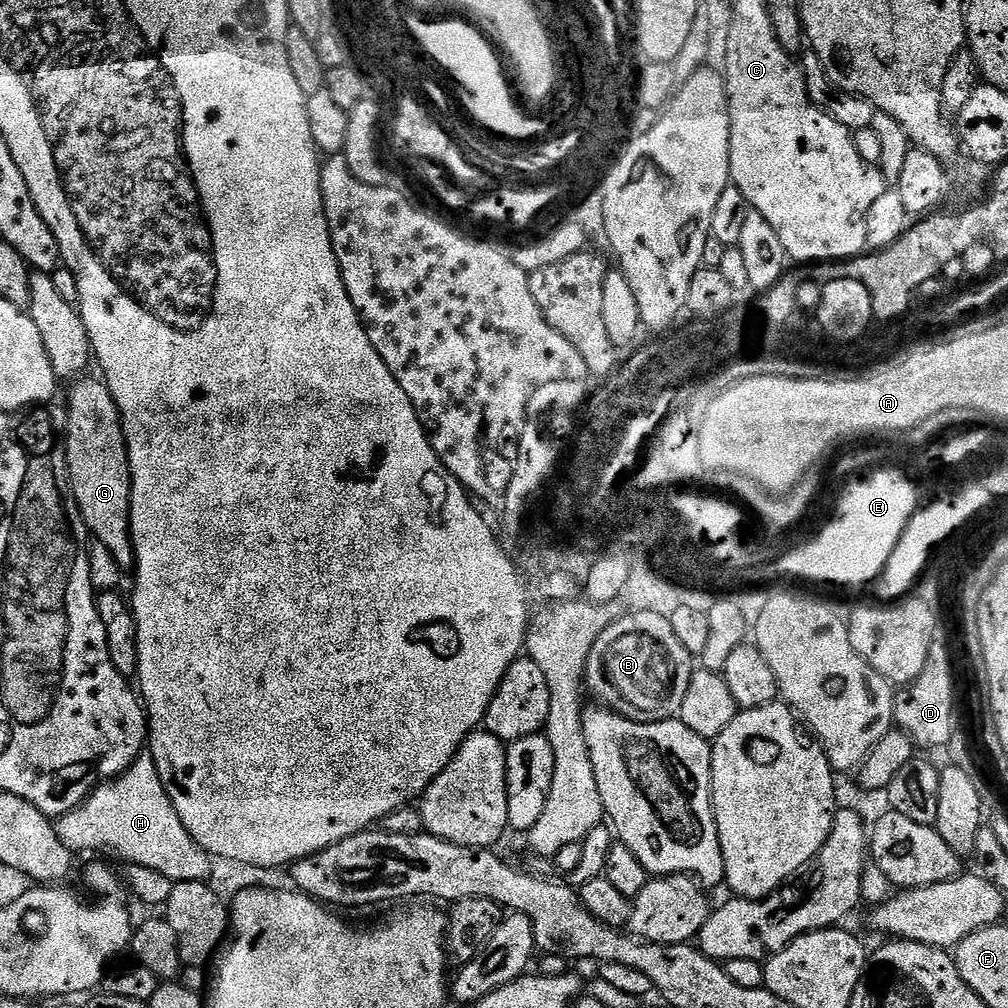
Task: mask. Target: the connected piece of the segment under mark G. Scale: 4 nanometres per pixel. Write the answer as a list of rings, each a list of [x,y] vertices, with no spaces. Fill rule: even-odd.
[[[85,375],[71,385],[72,393],[66,403],[66,435],[64,453],[68,459],[68,481],[84,524],[88,527],[92,540],[102,542],[110,554],[114,554],[114,562],[122,570],[135,565],[136,551],[132,545],[132,471],[128,461],[128,443],[124,437],[124,420],[120,416],[118,406],[110,394],[103,379]]]

